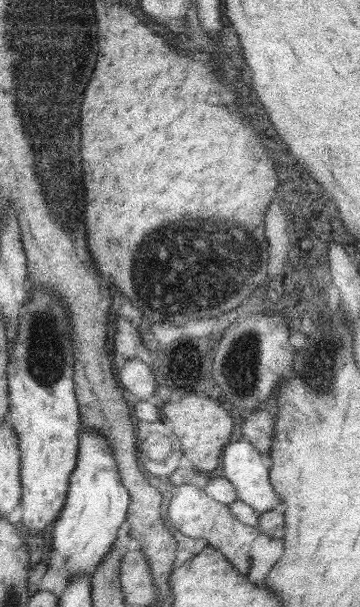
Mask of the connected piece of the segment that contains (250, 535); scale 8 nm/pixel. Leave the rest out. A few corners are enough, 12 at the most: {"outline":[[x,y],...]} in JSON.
{"outline":[[184,483],[163,517],[203,539],[239,575],[258,530],[239,523],[201,487]]}

